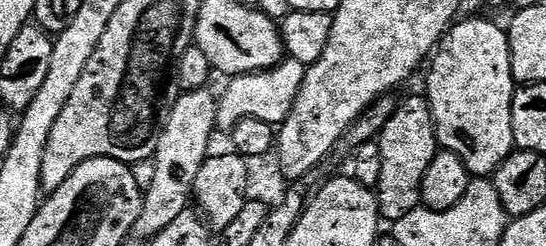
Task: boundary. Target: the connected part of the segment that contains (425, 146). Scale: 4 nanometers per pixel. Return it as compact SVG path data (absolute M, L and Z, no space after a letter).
M425 97L406 98L394 107L394 115L384 124L376 141L380 148L380 180L376 187L378 213L387 223L398 222L408 212L419 209L422 201L422 181L432 156L440 149L438 133L434 131L434 117Z

